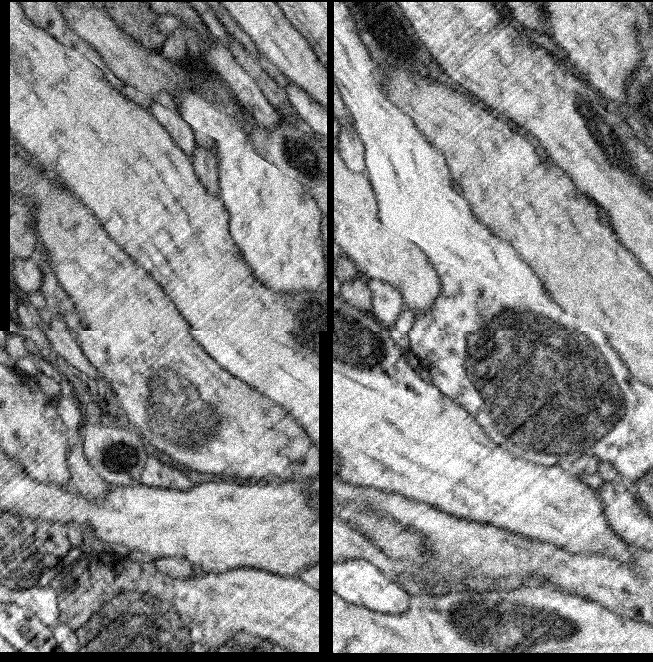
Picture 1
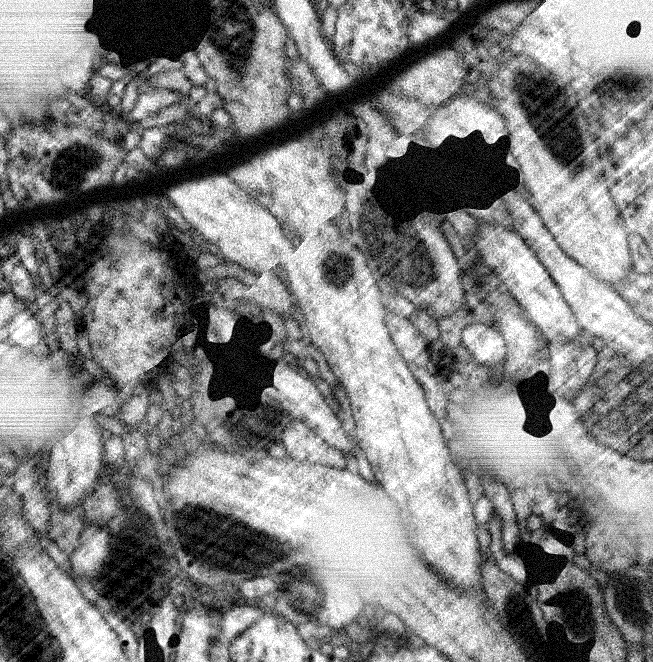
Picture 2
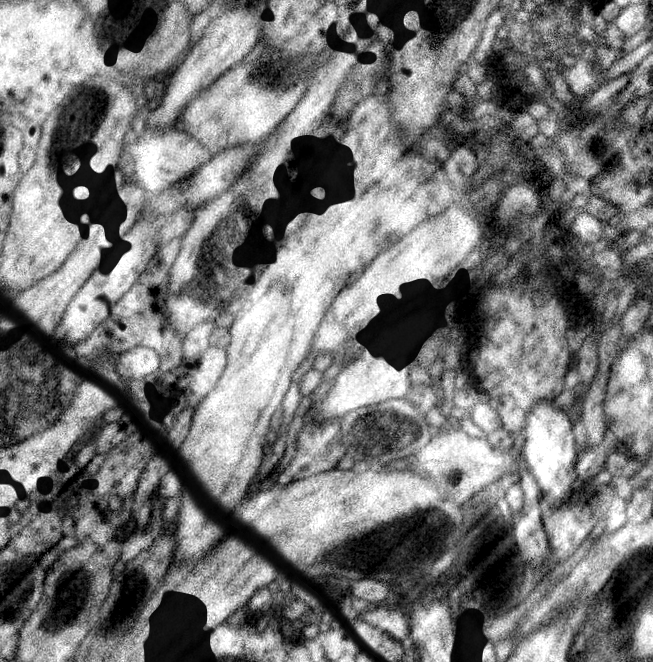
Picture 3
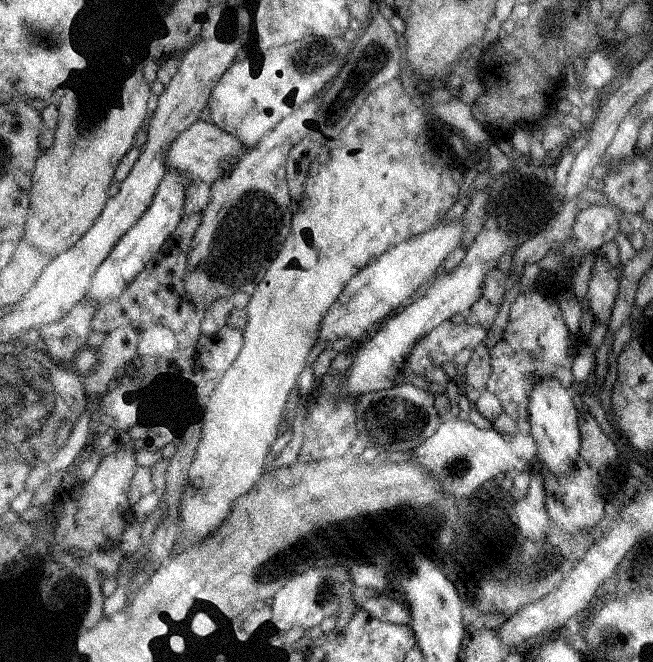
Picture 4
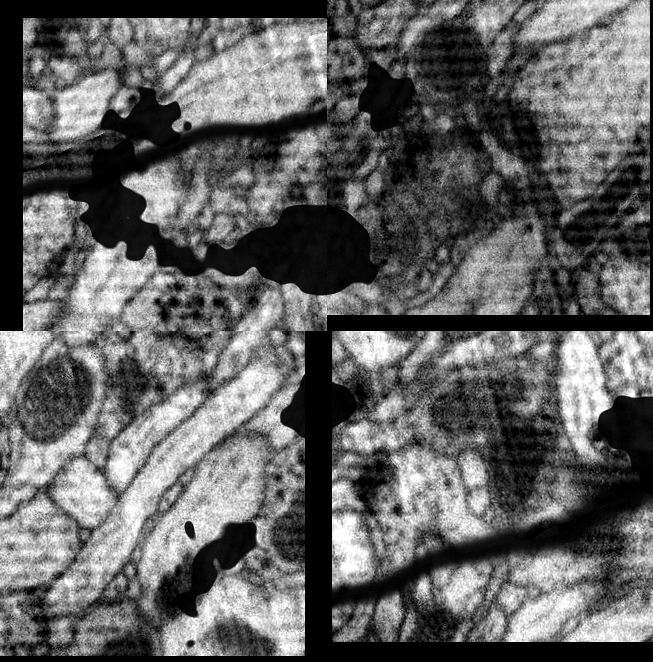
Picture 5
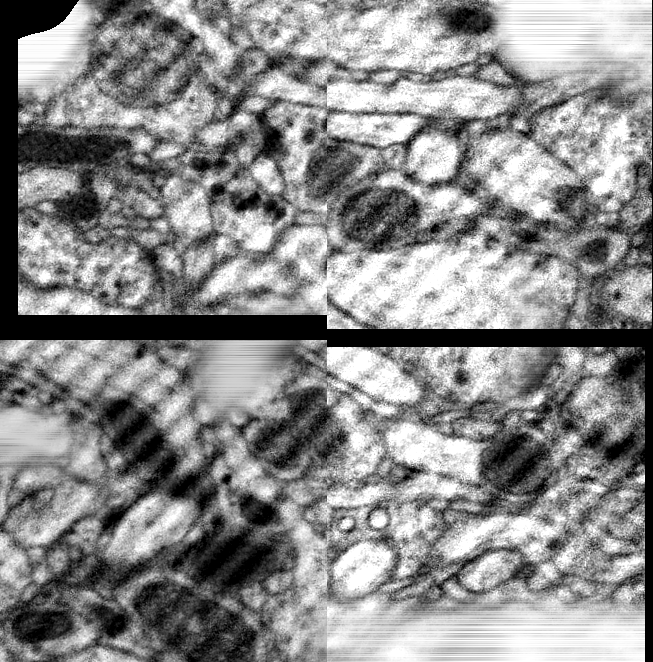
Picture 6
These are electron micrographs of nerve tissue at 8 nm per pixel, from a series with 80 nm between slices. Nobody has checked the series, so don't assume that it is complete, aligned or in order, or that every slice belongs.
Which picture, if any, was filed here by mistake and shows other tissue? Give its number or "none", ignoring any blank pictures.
1

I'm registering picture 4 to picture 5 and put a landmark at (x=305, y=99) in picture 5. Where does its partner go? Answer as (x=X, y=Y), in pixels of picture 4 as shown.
(x=103, y=623)

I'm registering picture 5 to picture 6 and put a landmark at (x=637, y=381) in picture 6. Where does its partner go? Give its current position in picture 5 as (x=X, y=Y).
(x=456, y=211)

